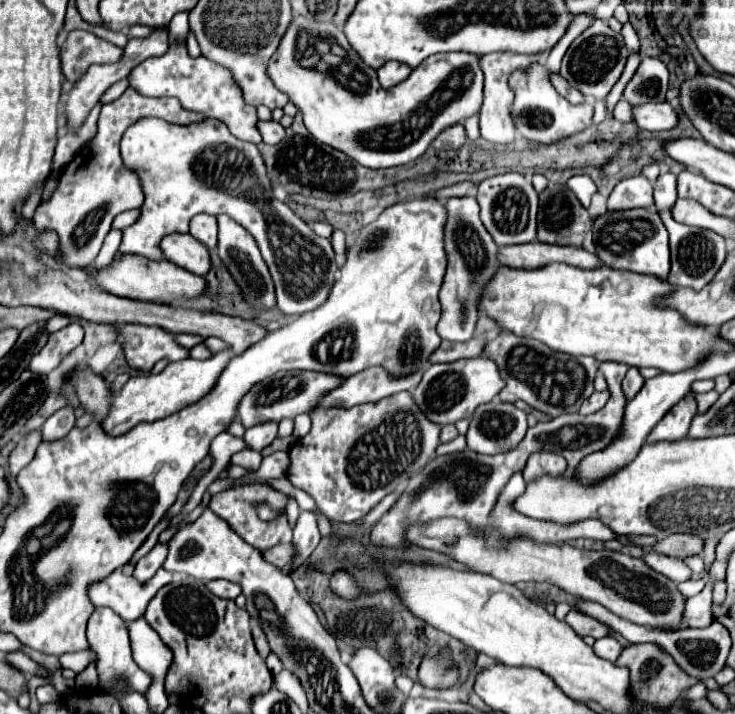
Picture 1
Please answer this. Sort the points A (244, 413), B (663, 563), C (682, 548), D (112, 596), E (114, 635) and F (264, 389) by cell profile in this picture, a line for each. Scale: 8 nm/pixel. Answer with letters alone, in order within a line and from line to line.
A F
B
C
D
E

